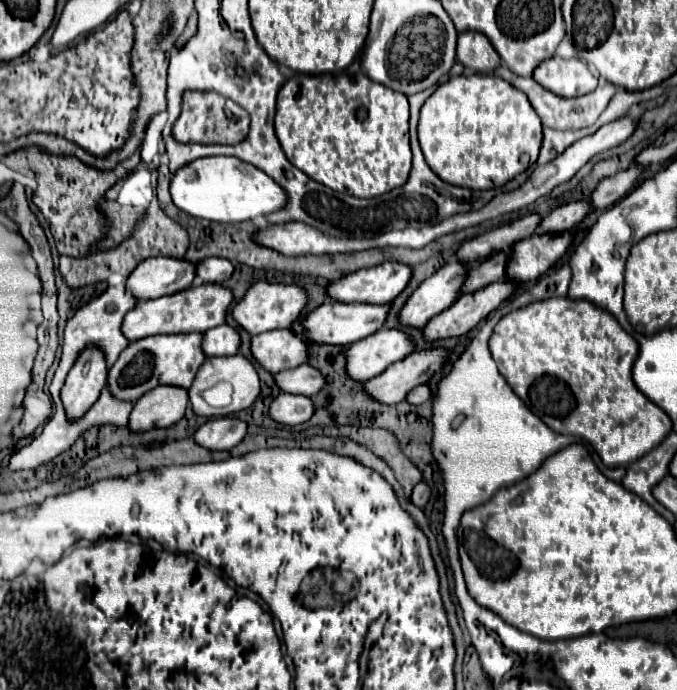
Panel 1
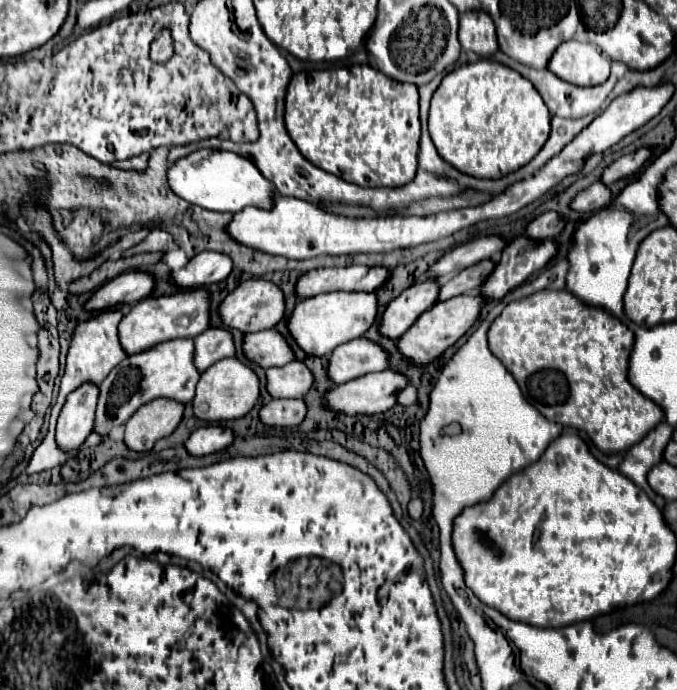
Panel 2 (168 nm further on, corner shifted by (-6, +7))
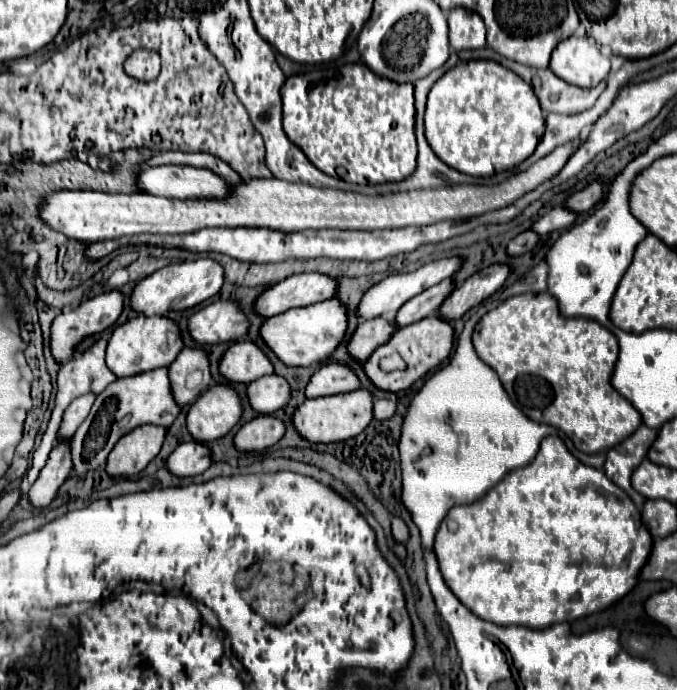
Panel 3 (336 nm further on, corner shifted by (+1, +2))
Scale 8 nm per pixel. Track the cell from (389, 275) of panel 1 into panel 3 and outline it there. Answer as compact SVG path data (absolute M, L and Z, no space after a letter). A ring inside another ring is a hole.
M301 273L267 287L255 301L255 313L263 319L285 313L293 307L307 307L335 297L337 281L321 273Z

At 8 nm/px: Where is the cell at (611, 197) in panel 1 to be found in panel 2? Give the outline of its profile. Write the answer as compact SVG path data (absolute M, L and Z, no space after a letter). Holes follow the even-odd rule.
M594 182L586 190L578 192L570 206L578 212L594 212L594 210L600 210L600 208L608 206L610 200L612 200L610 188L604 182Z

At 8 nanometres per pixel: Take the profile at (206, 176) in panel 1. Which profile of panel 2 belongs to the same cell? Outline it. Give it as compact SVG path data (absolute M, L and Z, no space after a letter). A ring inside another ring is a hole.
M202 148L186 158L180 158L168 168L168 184L182 200L202 206L214 212L230 212L236 214L248 206L260 210L272 210L270 196L274 196L274 184L262 176L262 172L244 156L224 150Z

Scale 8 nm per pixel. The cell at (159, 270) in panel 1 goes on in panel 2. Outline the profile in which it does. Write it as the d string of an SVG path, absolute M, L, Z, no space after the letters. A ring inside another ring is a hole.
M126 272L120 274L118 278L106 282L104 286L100 286L98 292L92 294L92 298L86 302L86 310L92 312L100 312L106 308L112 308L116 304L124 304L124 302L140 302L144 298L148 298L156 288L156 280L154 274L150 272Z

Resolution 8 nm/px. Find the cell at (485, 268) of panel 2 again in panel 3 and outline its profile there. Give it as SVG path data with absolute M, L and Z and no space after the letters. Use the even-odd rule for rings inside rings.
M445 279L443 283L423 291L421 295L415 295L415 299L409 299L399 313L395 315L395 325L405 327L415 321L421 321L423 317L431 317L443 303L443 299L453 291L453 281Z

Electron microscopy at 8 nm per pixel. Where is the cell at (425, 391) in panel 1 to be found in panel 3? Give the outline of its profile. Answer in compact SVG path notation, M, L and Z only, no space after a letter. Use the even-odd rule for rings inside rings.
M379 399L373 403L373 419L389 419L395 413L395 403L389 399Z

